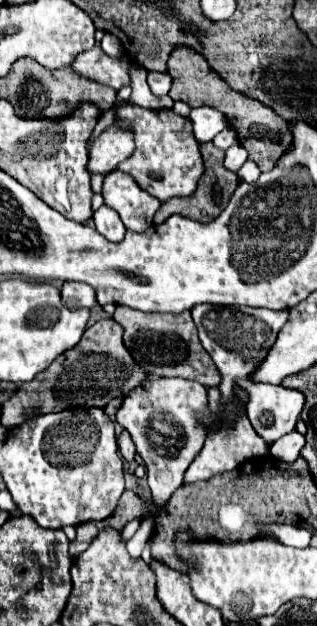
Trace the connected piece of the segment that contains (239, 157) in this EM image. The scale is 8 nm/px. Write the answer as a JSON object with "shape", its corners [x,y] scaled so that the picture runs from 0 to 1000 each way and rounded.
{"shape":[[[760,230],[738,232],[710,243],[707,265],[726,275],[751,275],[763,262],[782,256],[782,243]]]}

